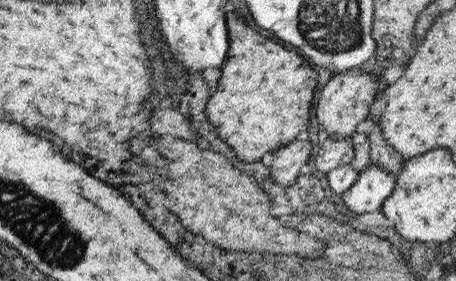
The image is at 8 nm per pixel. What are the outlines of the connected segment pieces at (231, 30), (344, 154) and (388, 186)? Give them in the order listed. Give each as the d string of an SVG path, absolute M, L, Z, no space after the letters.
M228 11L224 15L228 36L227 60L219 67L221 78L217 80L215 92L209 96L209 100L205 100L205 114L215 126L215 132L233 148L236 159L257 161L265 152L273 152L304 135L317 86L317 72L311 70L297 52L291 52L245 25L239 13Z
M327 137L313 158L313 166L317 171L326 174L336 166L349 163L353 155L352 144L348 139Z
M369 162L358 172L352 186L342 193L347 208L356 214L381 212L383 201L393 192L395 177L383 167Z

